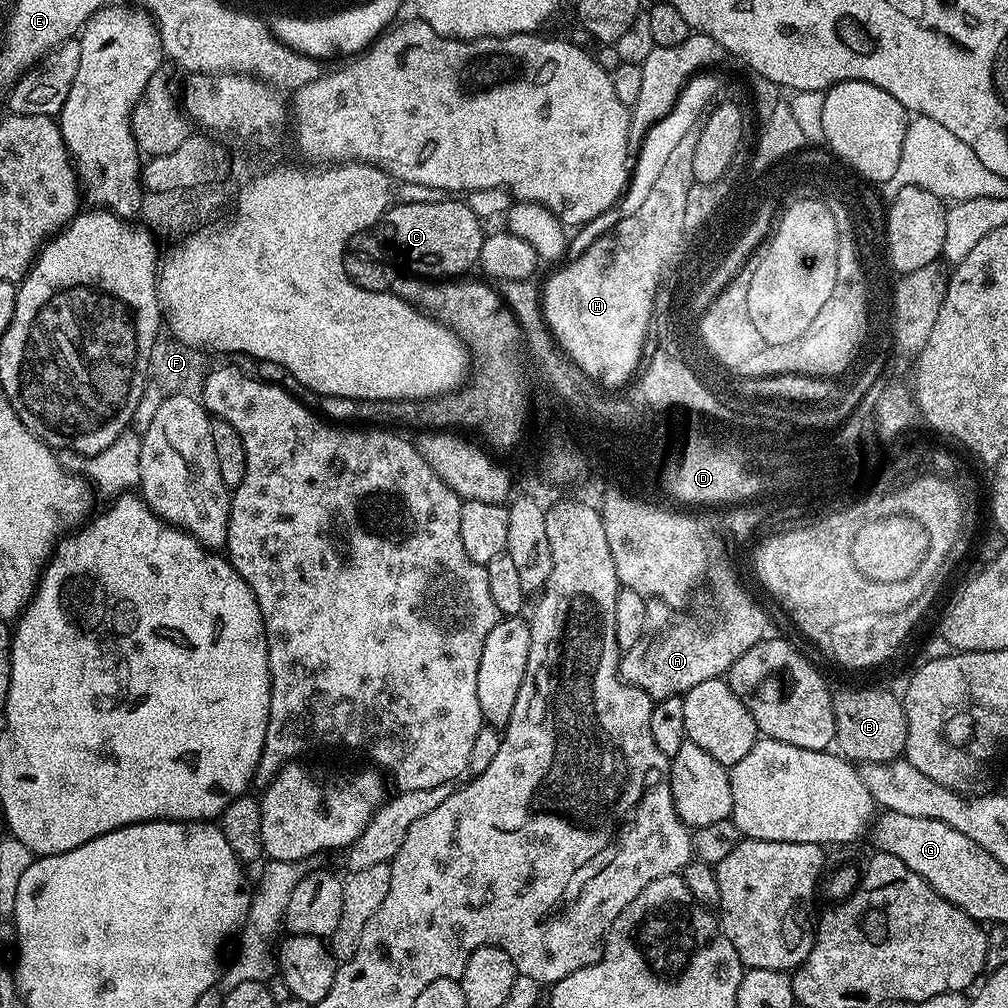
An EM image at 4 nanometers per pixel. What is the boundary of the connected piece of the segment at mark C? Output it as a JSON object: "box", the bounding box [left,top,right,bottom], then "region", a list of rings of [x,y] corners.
{"box":[378,198,486,278],"region":[[[447,198],[442,202],[393,203],[380,219],[378,233],[385,250],[390,254],[388,256],[397,265],[405,264],[409,273],[425,278],[460,278],[471,273],[468,272],[471,268],[477,267],[486,235],[485,229],[480,228],[483,228],[482,221],[463,199]]]}

